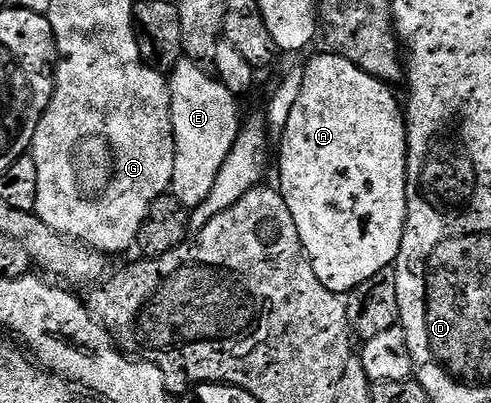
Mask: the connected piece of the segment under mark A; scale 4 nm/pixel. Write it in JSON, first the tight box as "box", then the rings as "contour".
{"box":[277,53,407,296],"contour":[[[324,53],[304,63],[303,88],[300,89],[299,100],[287,119],[286,130],[277,146],[277,178],[281,181],[281,195],[291,220],[295,220],[301,249],[313,275],[331,293],[345,296],[359,284],[371,280],[371,276],[390,269],[397,262],[397,254],[401,250],[400,237],[357,238],[357,229],[365,230],[370,226],[377,230],[381,226],[381,218],[385,218],[389,226],[396,222],[398,225],[402,217],[399,187],[404,183],[407,173],[407,122],[402,111],[400,114],[393,106],[380,106],[349,79],[360,79],[360,68],[335,53]]]}

